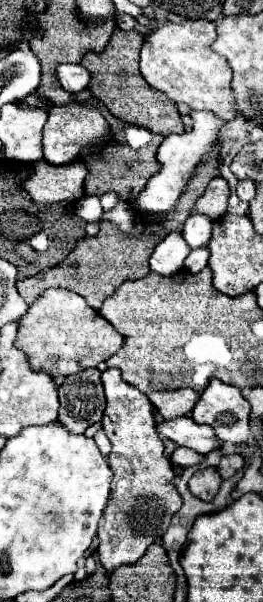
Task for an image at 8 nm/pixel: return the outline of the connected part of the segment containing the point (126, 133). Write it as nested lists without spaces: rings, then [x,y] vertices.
[[[96,97],[94,99],[88,99],[86,103],[92,103],[92,105],[98,105],[100,107],[100,113],[104,115],[104,119],[110,125],[110,133],[108,133],[110,143],[106,143],[100,151],[84,149],[82,161],[86,163],[86,167],[90,171],[88,177],[86,177],[86,183],[84,183],[84,193],[86,195],[116,193],[120,201],[132,203],[138,197],[138,193],[144,189],[144,185],[148,183],[148,179],[160,169],[160,163],[156,159],[156,149],[158,149],[158,145],[162,143],[164,137],[162,135],[156,135],[156,133],[152,133],[148,129],[132,127],[126,121],[116,119],[114,115],[110,115],[106,111],[106,107]]]

